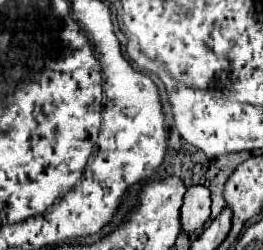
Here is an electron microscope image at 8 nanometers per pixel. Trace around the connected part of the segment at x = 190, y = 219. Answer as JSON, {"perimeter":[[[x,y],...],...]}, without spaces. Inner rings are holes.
{"perimeter":[[[190,186],[180,210],[182,228],[186,232],[200,230],[210,218],[210,190],[206,186]]]}

